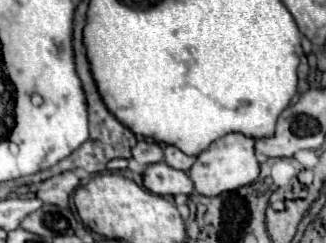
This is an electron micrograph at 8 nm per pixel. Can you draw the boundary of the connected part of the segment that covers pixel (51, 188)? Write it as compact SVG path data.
M62 172L58 176L52 176L48 180L44 180L38 186L36 196L44 202L44 204L54 204L58 208L68 208L68 200L70 194L74 192L74 188L78 186L78 178L74 172Z

